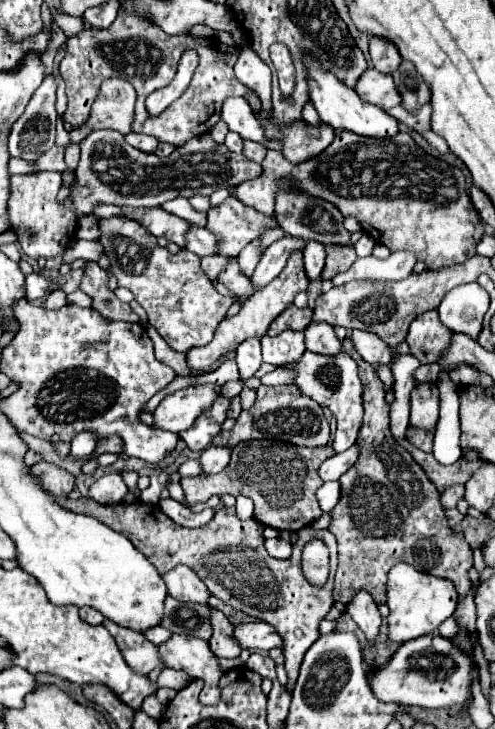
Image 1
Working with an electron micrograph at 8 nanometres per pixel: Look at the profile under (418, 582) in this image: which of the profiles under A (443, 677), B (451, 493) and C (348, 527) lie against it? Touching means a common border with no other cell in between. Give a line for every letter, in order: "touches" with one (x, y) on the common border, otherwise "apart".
A: touches (419, 636)
B: apart
C: touches (419, 571)

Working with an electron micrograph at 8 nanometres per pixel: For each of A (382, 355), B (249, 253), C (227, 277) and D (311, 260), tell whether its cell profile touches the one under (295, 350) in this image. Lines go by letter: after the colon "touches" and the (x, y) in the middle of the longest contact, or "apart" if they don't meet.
A: apart
B: apart
C: apart
D: apart

